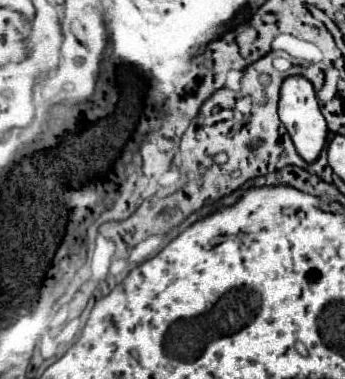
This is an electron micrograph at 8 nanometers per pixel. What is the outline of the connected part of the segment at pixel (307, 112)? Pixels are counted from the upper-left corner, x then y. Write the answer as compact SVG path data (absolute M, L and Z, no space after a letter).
M291 76L283 82L281 86L281 98L279 98L279 118L281 122L285 124L291 140L293 140L293 146L297 150L297 154L307 162L307 164L313 164L323 146L327 144L327 122L317 106L317 96L315 96L315 90L311 86L311 82L303 76Z

